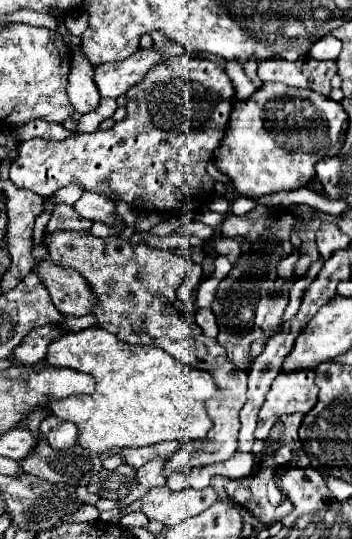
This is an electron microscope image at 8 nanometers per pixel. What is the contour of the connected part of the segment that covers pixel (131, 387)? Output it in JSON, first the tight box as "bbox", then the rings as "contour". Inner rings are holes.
{"bbox":[44,327,220,455],"contour":[[[90,327],[76,333],[66,333],[64,337],[60,337],[60,341],[54,341],[48,347],[48,357],[44,359],[44,363],[52,367],[72,367],[76,371],[90,373],[96,379],[96,391],[92,395],[66,397],[60,401],[52,401],[50,405],[56,417],[78,425],[80,445],[84,445],[84,449],[92,453],[110,455],[112,449],[146,447],[168,439],[196,441],[204,439],[206,433],[212,429],[212,419],[206,409],[208,401],[220,395],[214,377],[208,371],[182,365],[156,345],[128,345],[124,341],[118,341],[102,327]]]}

